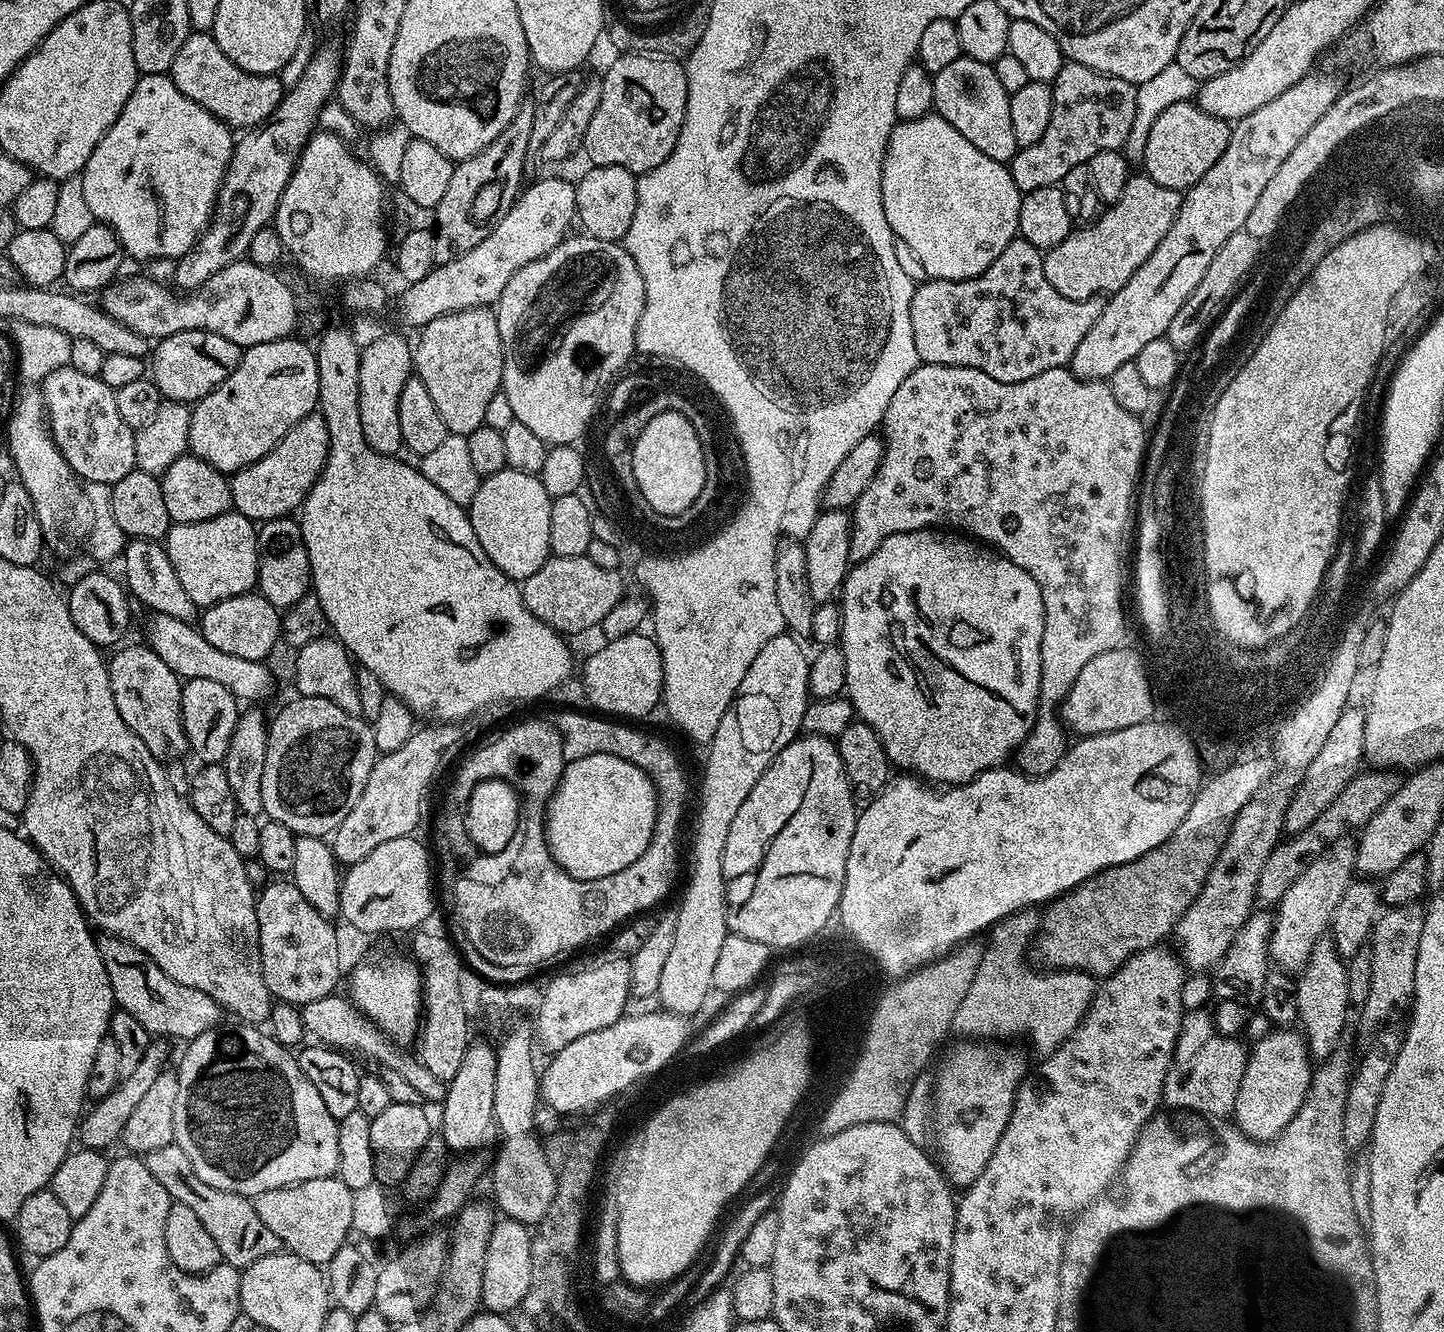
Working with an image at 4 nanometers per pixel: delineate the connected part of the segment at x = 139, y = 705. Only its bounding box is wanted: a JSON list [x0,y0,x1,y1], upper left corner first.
[107,644,188,762]

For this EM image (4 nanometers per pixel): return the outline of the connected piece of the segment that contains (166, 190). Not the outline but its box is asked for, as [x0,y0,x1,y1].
[82,75,233,261]

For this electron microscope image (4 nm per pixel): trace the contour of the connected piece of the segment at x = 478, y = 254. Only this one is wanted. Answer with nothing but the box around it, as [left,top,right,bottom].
[400,180,576,330]

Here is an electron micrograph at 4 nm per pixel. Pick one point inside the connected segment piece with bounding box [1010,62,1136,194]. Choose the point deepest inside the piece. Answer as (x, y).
(1092, 113)

